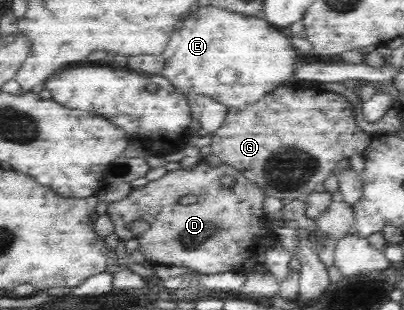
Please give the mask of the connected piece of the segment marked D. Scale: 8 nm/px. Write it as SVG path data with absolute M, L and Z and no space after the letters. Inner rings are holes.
M202 161L196 168L188 168L188 170L180 168L168 171L164 176L157 180L148 181L145 186L139 189L133 188L124 198L109 203L107 214L114 226L114 234L123 241L135 236L130 228L132 222L144 220L149 224L148 230L136 235L139 250L148 262L194 269L202 274L242 271L245 276L246 273L254 271L254 267L268 271L264 265L264 258L269 245L265 242L268 239L275 238L275 222L270 220L263 212L263 202L266 197L267 195L261 188L244 178L238 170L224 164L212 168ZM224 176L230 176L236 182L230 188L226 188L222 184ZM188 194L197 196L195 204L178 203Z

